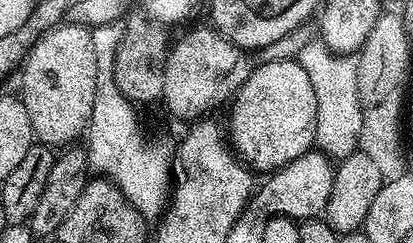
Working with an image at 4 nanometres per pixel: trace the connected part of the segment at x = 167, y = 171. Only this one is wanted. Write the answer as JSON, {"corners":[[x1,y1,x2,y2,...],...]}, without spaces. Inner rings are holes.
{"corners":[[115,23,90,28,93,54,97,57,97,85,93,97,91,122,85,132,85,152,90,170,96,176,110,181,135,207,144,220,155,221,164,214,169,202,169,188,173,183,172,156,155,139,150,139,139,124,136,104,117,89,115,58,117,49,125,42,125,35]]}

